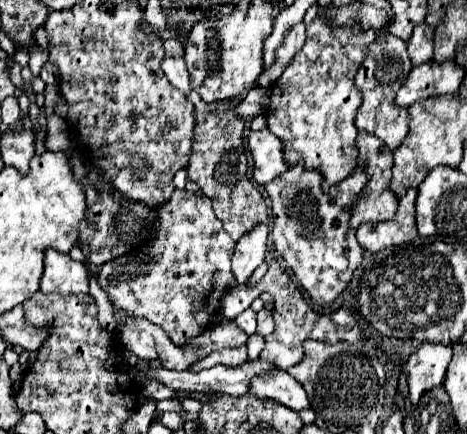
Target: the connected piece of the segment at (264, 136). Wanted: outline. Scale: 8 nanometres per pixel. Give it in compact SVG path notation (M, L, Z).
M268 128L250 132L248 142L254 158L254 180L258 184L268 184L288 170L284 162L284 144Z

